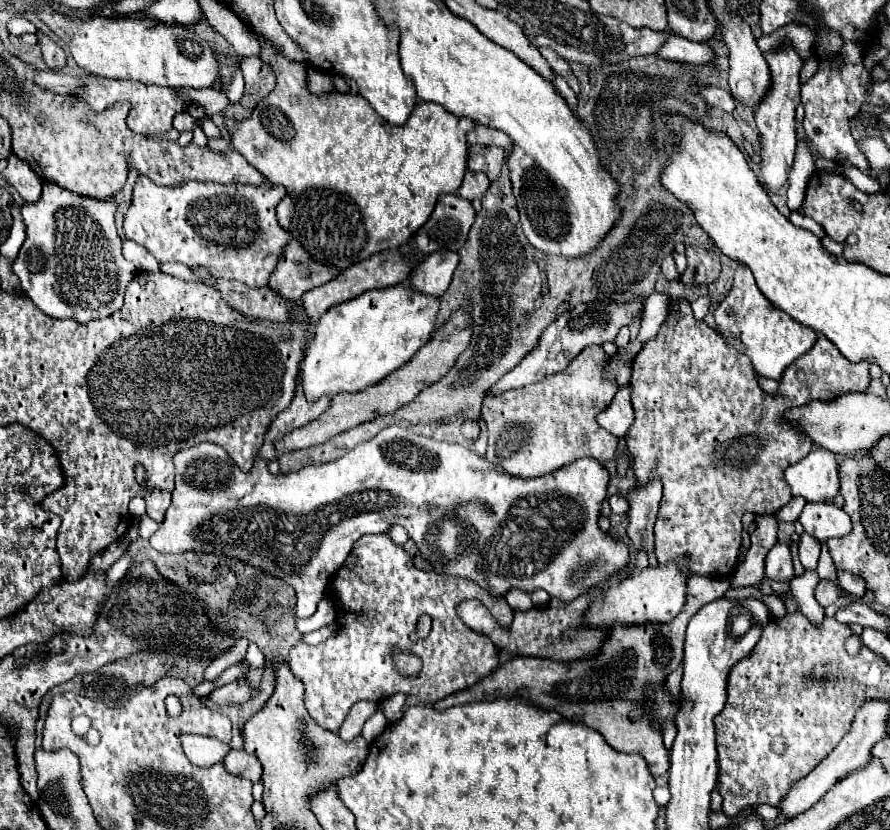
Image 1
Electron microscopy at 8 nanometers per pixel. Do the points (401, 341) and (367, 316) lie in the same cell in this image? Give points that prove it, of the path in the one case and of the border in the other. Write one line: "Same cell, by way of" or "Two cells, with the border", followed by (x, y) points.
Same cell, by way of (378, 339)

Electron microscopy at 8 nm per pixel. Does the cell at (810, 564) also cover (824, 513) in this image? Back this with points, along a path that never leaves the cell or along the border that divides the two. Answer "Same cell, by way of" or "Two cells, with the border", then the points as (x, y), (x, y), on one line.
Two cells, with the border (805, 531), (811, 537), (814, 537), (816, 540), (818, 540), (818, 542), (821, 543)

